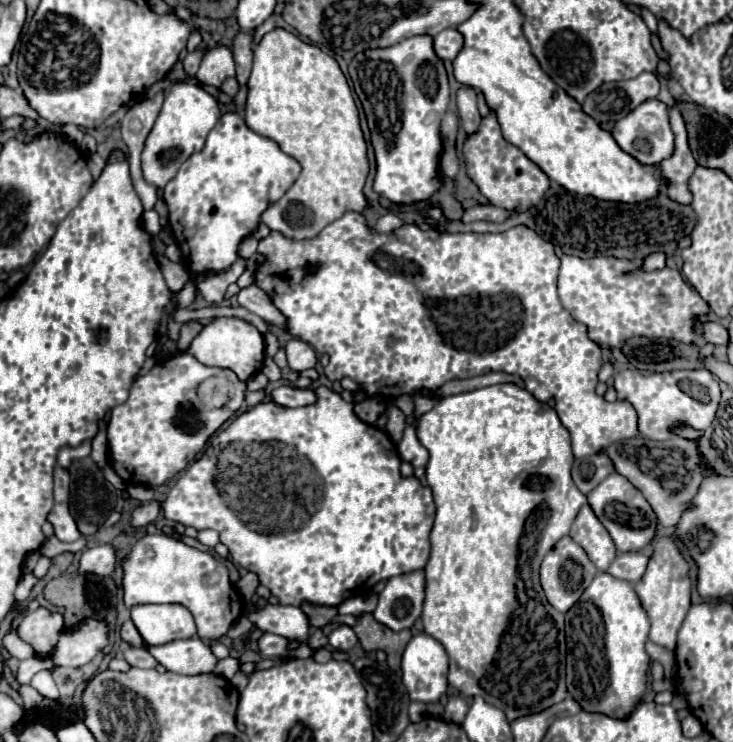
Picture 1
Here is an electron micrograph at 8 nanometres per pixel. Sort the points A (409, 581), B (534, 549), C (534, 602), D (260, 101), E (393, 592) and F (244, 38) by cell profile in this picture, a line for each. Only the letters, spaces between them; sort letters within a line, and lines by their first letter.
A E
B C
D
F

